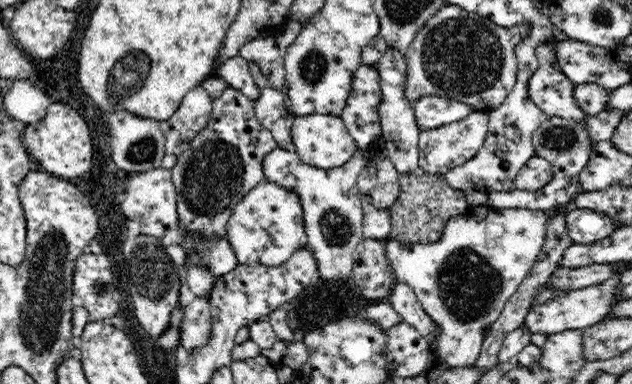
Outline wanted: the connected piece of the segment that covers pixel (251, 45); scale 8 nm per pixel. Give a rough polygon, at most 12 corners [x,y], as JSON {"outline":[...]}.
{"outline":[[289,18],[278,36],[247,42],[239,55],[255,62],[274,90],[285,82],[286,50],[303,24]]}

